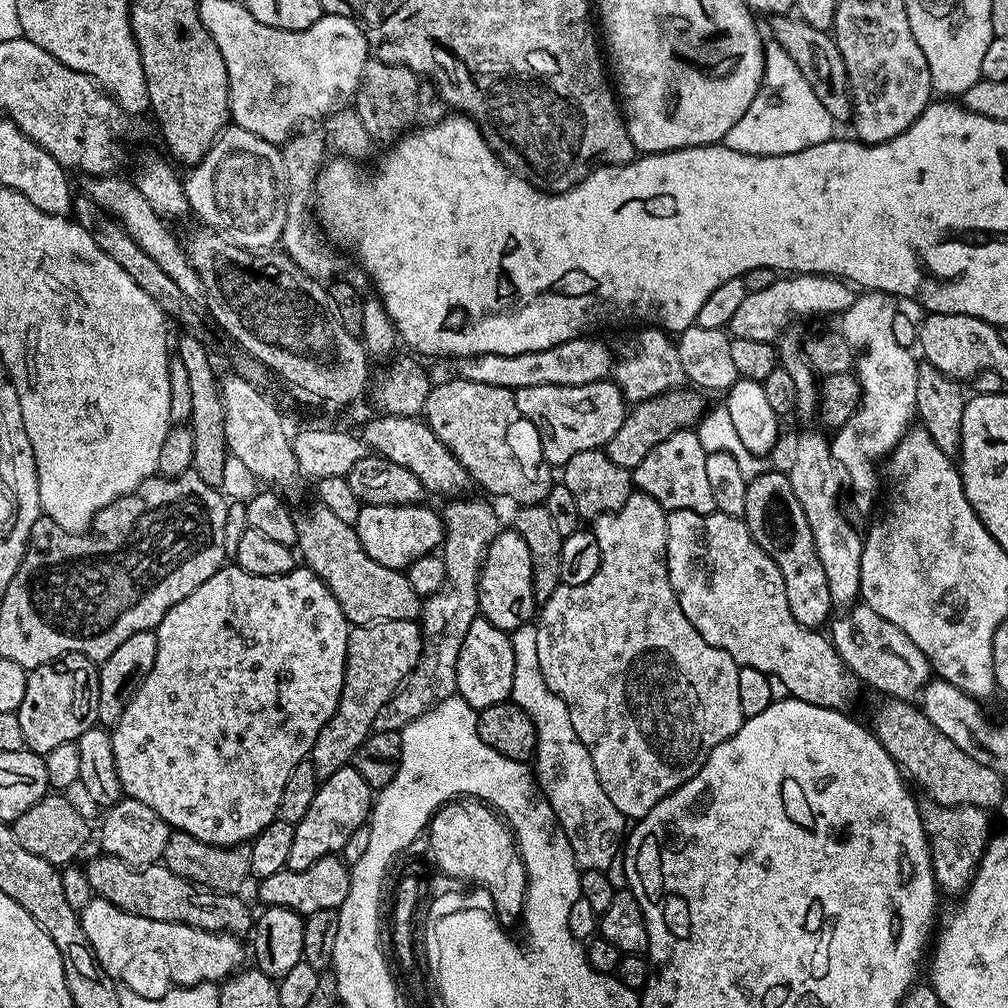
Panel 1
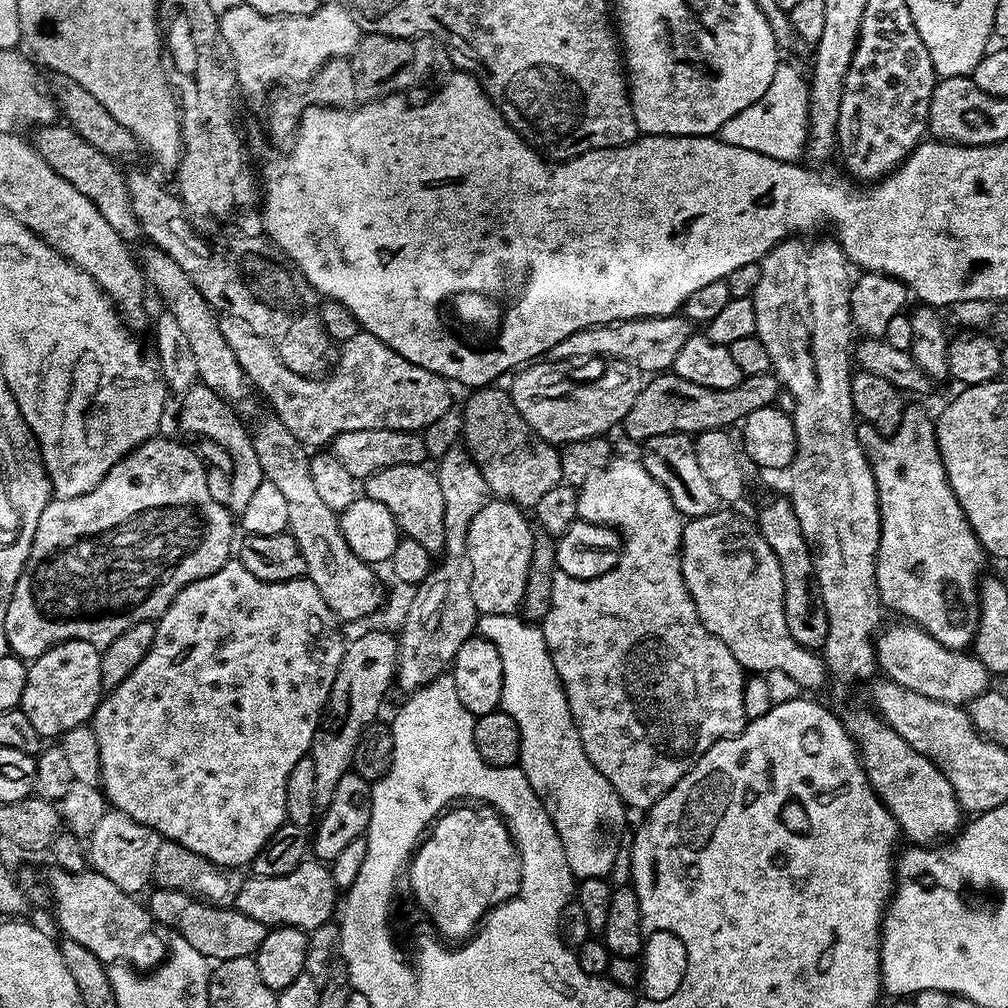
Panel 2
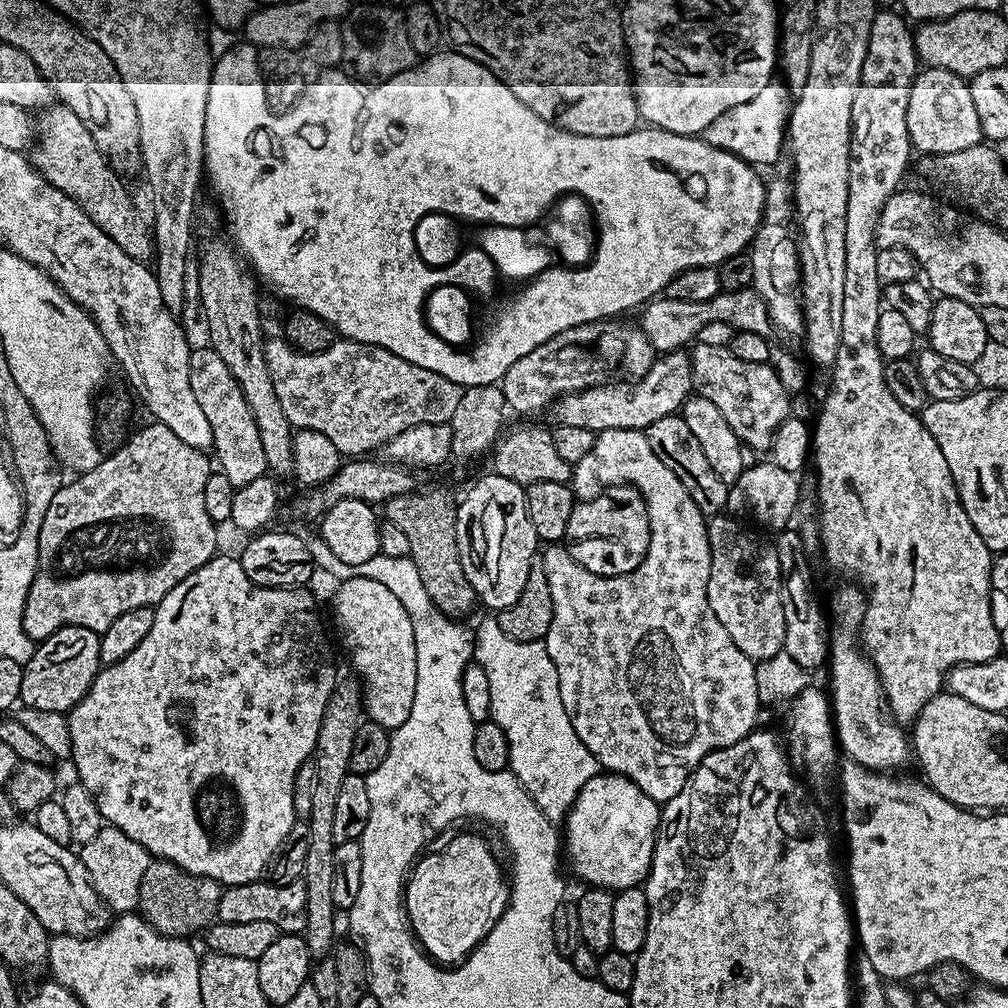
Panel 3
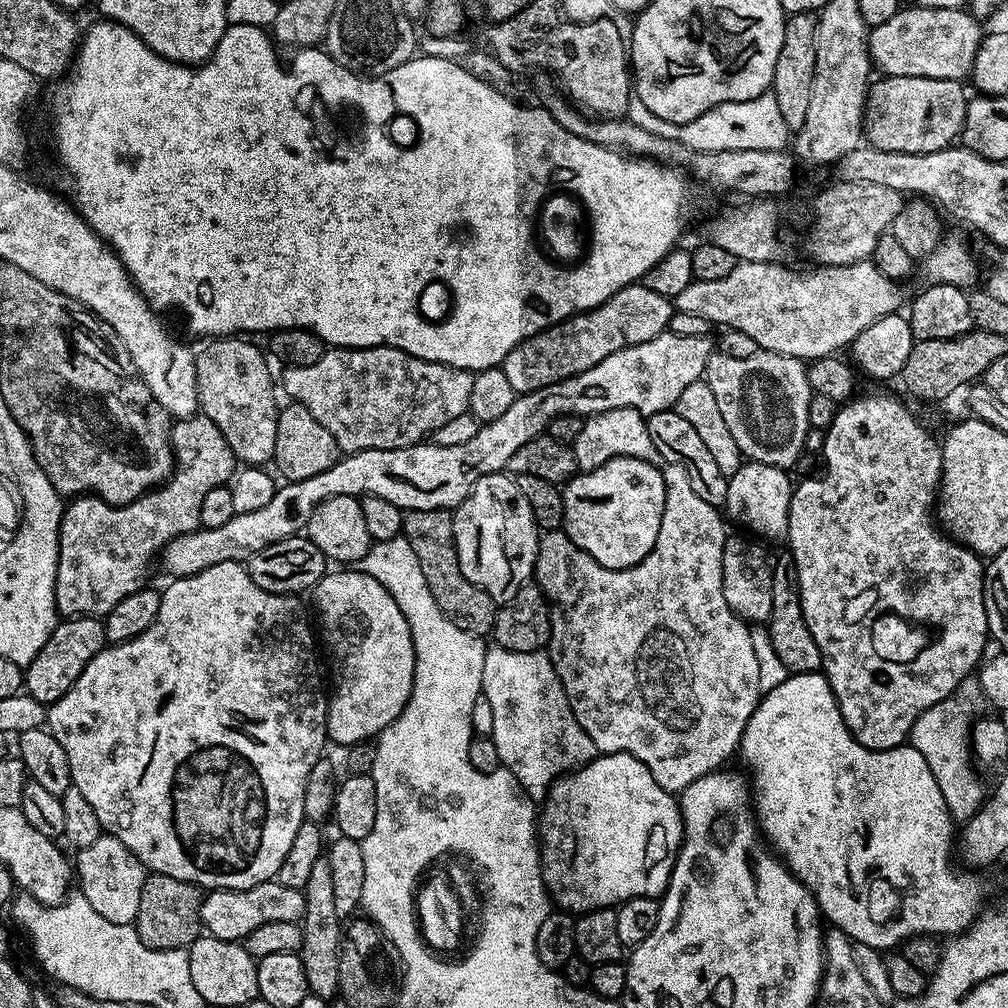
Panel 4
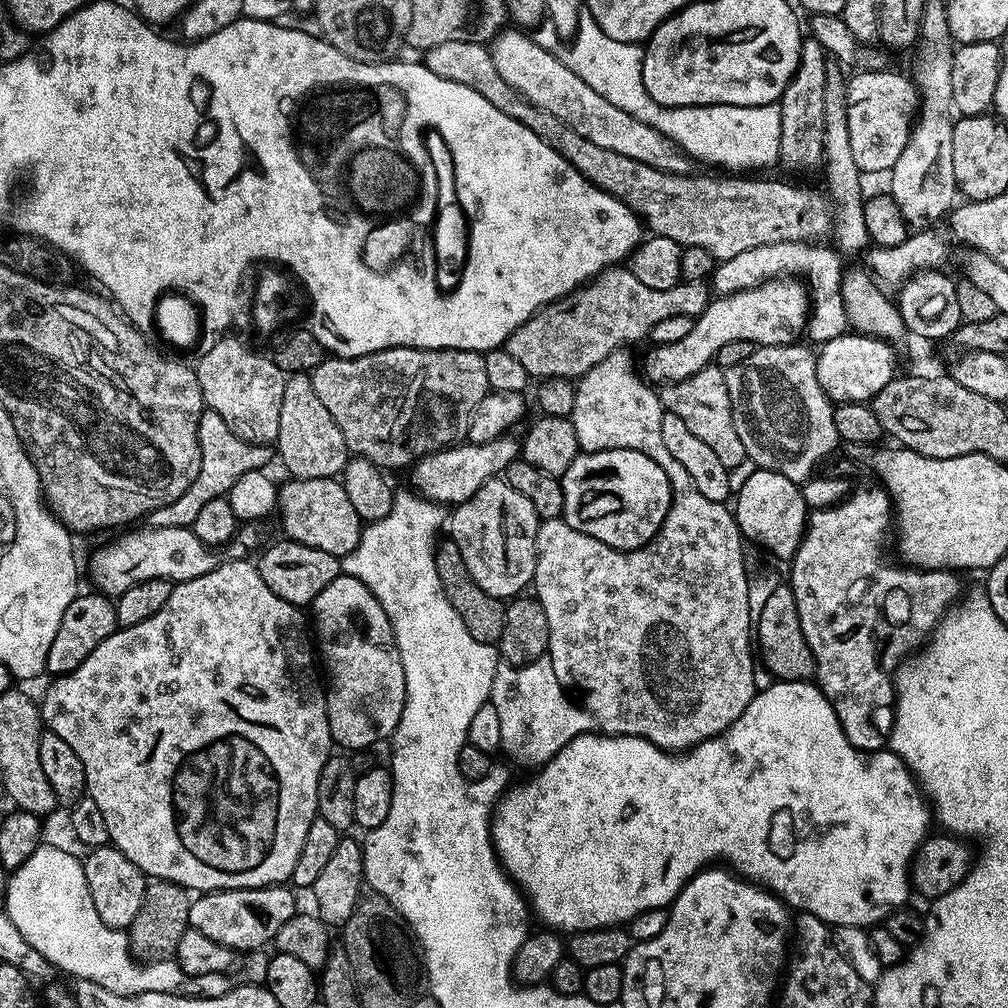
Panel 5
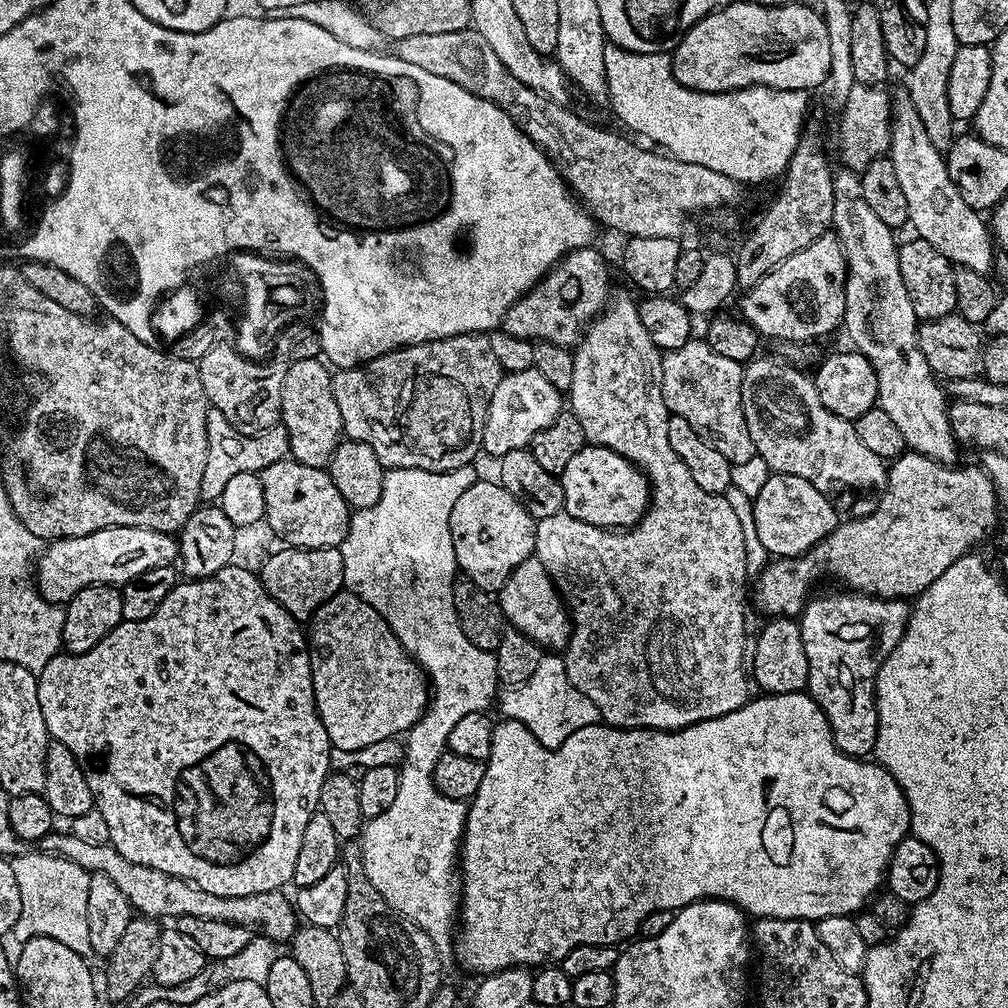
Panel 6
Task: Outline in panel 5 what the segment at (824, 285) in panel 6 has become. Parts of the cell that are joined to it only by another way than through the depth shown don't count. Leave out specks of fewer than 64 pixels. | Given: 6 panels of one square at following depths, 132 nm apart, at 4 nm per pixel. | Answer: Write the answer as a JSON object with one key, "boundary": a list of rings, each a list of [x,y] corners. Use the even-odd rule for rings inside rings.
{"boundary":[[[782,276],[778,280],[768,280],[764,284],[759,284],[754,286],[750,290],[742,290],[741,292],[735,292],[729,296],[716,296],[715,298],[709,299],[706,310],[701,314],[701,316],[695,317],[692,322],[692,329],[690,334],[686,334],[686,338],[682,338],[679,342],[670,342],[669,344],[657,344],[655,346],[649,347],[648,357],[644,360],[644,368],[642,364],[642,372],[649,381],[657,382],[675,382],[677,380],[685,380],[686,378],[698,374],[698,370],[709,367],[715,361],[718,350],[722,350],[722,346],[726,346],[726,342],[746,342],[747,340],[750,343],[757,346],[763,346],[769,348],[770,346],[778,346],[779,344],[794,344],[797,343],[805,335],[806,329],[808,327],[808,317],[810,315],[810,293],[808,290],[808,285],[804,283],[803,280],[799,278],[793,278],[790,276]]]}

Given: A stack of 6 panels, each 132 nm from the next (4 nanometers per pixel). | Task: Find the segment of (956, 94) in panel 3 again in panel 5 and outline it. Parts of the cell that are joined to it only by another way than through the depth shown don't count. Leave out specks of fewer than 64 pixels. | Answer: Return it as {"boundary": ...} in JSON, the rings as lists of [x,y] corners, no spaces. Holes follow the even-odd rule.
{"boundary":[[[856,70],[846,80],[848,89],[848,125],[850,126],[850,150],[861,173],[891,173],[902,150],[906,150],[912,133],[914,117],[918,112],[920,93],[915,83],[900,72],[889,70]]]}

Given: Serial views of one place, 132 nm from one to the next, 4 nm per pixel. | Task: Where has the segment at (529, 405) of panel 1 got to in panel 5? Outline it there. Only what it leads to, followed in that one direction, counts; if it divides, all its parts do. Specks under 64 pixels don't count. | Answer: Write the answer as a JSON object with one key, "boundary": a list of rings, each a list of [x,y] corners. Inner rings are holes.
{"boundary":[[[631,267],[605,268],[593,280],[589,280],[569,296],[539,308],[526,323],[518,326],[518,330],[508,335],[506,350],[517,362],[526,366],[529,377],[579,378],[594,366],[598,366],[598,362],[605,360],[610,353],[619,352],[625,346],[632,346],[628,344],[642,339],[643,336],[644,339],[651,337],[654,326],[658,326],[658,322],[663,322],[666,318],[674,318],[674,314],[686,314],[693,318],[701,316],[706,310],[709,299],[709,285],[702,280],[686,280],[670,290],[650,290],[650,286],[642,286],[642,282],[634,278]]]}

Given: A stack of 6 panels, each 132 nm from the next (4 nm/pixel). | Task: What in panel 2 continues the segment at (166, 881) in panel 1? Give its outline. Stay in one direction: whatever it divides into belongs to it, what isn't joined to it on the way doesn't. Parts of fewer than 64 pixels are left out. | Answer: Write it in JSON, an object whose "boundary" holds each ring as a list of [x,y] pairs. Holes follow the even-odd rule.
{"boundary":[[[165,888],[149,891],[147,896],[146,907],[153,921],[157,925],[165,924],[166,927],[173,928],[171,931],[175,935],[190,942],[190,946],[194,946],[198,954],[207,956],[212,962],[247,956],[255,957],[270,930],[269,925],[254,922],[254,918],[246,918],[246,914],[239,912],[235,906],[214,908],[210,904],[194,899],[193,896]]]}

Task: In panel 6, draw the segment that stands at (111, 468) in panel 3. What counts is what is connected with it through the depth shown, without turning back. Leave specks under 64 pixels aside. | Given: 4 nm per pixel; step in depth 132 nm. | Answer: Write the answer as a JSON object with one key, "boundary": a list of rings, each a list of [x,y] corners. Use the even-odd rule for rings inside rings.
{"boundary":[[[209,407],[206,418],[206,434],[208,435],[208,453],[206,454],[206,470],[202,474],[202,486],[199,499],[204,502],[219,501],[222,490],[234,474],[243,472],[259,473],[266,466],[274,466],[274,462],[285,459],[292,451],[292,435],[284,429],[283,423],[273,428],[261,428],[256,431],[241,430],[222,414],[222,410]]]}

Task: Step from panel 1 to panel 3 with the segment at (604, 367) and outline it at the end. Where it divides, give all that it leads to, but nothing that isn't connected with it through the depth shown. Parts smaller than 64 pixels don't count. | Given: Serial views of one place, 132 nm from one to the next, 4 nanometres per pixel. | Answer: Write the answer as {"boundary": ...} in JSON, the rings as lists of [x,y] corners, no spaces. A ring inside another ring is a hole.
{"boundary":[[[743,288],[737,292],[720,291],[717,296],[710,298],[710,302],[678,302],[661,295],[643,305],[640,314],[639,327],[646,334],[657,354],[675,352],[691,345],[696,340],[698,330],[702,330],[706,322],[726,322],[735,331],[749,332],[767,338],[774,332],[772,320],[768,317],[768,308],[763,298],[752,288]]]}

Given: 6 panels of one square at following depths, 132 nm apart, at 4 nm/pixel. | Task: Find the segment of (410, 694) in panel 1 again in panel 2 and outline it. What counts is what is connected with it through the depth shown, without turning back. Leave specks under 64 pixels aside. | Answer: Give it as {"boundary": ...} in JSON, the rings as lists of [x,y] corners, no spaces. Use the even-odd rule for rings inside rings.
{"boundary":[[[467,447],[448,448],[440,456],[440,465],[435,465],[434,471],[438,478],[438,486],[442,486],[444,499],[444,526],[446,528],[446,542],[442,559],[418,585],[415,585],[412,601],[408,604],[408,613],[404,616],[404,629],[398,632],[398,651],[396,654],[396,679],[395,687],[401,688],[404,694],[417,692],[424,688],[435,676],[447,673],[452,666],[452,659],[458,654],[462,642],[473,636],[478,628],[478,613],[476,603],[470,590],[470,558],[468,557],[468,531],[470,522],[478,510],[487,504],[490,493],[486,486],[486,478],[482,478],[482,470],[472,461],[472,456]]]}

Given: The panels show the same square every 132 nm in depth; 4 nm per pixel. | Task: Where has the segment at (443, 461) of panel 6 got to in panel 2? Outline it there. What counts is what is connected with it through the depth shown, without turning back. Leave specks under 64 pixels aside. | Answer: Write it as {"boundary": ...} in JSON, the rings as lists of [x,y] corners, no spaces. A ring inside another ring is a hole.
{"boundary":[[[221,315],[219,317],[222,338],[230,342],[230,350],[234,350],[234,358],[238,358],[238,366],[242,366],[244,379],[253,389],[256,388],[268,399],[271,411],[309,449],[320,450],[331,445],[332,439],[338,434],[346,434],[350,430],[402,430],[403,432],[419,433],[420,428],[428,428],[436,424],[448,412],[452,404],[452,392],[449,381],[430,370],[422,370],[422,366],[414,366],[402,354],[390,350],[386,342],[374,338],[374,334],[360,331],[354,338],[343,341],[339,345],[334,367],[327,374],[319,376],[303,376],[290,370],[282,358],[266,342],[266,338],[258,338],[254,330],[250,330],[243,318]]]}

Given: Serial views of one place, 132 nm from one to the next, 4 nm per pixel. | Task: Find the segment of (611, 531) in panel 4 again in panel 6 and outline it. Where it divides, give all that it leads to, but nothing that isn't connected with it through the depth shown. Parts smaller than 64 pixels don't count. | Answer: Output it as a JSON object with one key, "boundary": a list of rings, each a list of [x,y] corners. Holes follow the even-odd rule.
{"boundary":[[[586,446],[582,450],[578,450],[578,454],[574,454],[574,458],[570,458],[570,462],[566,462],[559,477],[564,495],[563,511],[569,512],[582,522],[593,524],[599,528],[616,530],[621,526],[631,526],[644,517],[644,511],[650,503],[648,477],[632,461],[609,448]]]}

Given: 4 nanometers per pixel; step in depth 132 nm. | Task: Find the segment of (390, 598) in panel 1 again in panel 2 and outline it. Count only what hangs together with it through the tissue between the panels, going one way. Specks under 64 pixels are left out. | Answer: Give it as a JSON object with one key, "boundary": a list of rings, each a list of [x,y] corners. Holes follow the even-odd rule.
{"boundary":[[[268,414],[257,428],[253,427],[251,434],[265,480],[274,482],[284,495],[290,513],[288,532],[294,542],[298,542],[302,558],[306,558],[306,579],[318,586],[318,594],[322,594],[326,606],[330,606],[337,620],[364,620],[374,615],[384,604],[384,588],[376,577],[377,569],[362,562],[362,558],[346,546],[339,515],[326,506],[310,479],[309,449],[298,442],[298,438],[294,438],[294,434],[290,434],[290,430],[286,430],[284,423],[274,414]]]}

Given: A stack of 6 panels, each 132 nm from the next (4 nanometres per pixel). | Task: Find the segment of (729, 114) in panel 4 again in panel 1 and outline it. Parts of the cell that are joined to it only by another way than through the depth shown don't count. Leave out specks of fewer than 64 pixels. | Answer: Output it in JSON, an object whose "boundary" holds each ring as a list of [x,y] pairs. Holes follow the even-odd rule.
{"boundary":[[[772,42],[764,50],[764,73],[758,94],[754,94],[754,102],[750,102],[746,114],[730,126],[722,143],[730,150],[751,156],[781,156],[833,139],[832,128],[834,121],[826,114],[822,102],[818,102],[814,90],[810,90],[810,82],[802,78],[802,70],[794,66],[782,46]]]}

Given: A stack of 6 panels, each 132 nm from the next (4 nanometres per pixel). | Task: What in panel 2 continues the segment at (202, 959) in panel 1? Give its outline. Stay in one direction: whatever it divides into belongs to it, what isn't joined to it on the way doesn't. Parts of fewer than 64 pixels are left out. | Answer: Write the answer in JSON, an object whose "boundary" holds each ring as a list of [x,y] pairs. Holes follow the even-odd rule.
{"boundary":[[[57,866],[52,870],[50,908],[56,911],[56,924],[67,939],[86,946],[106,966],[127,964],[137,970],[151,970],[161,963],[166,952],[165,937],[156,933],[157,925],[135,895],[118,890],[110,878],[102,878],[94,870],[72,873]]]}

